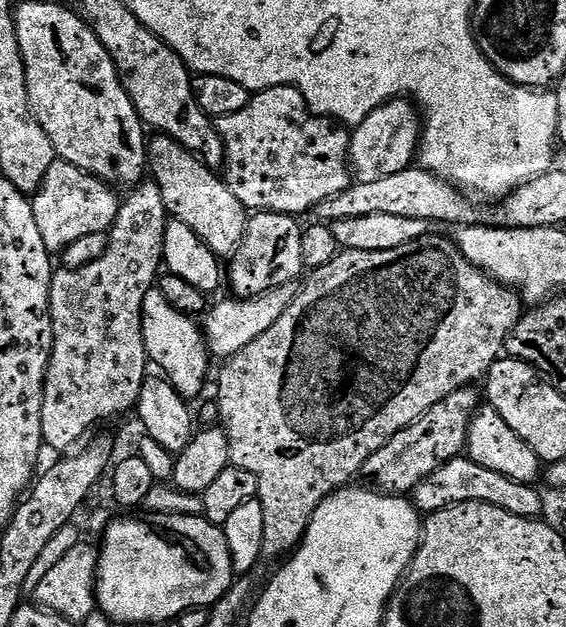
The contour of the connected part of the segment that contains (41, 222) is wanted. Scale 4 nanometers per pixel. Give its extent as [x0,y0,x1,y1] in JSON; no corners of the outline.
[31,159,119,253]

